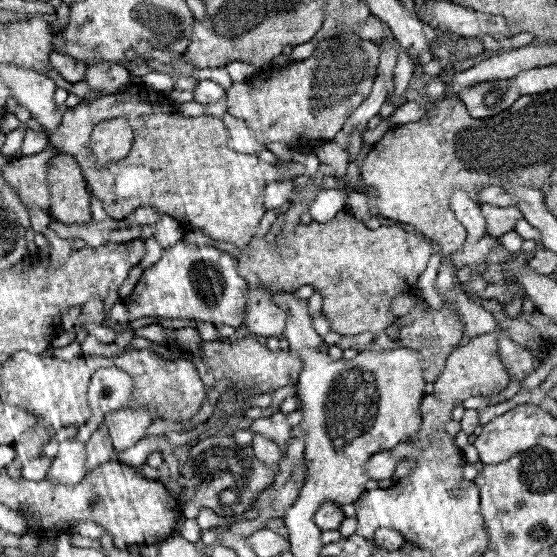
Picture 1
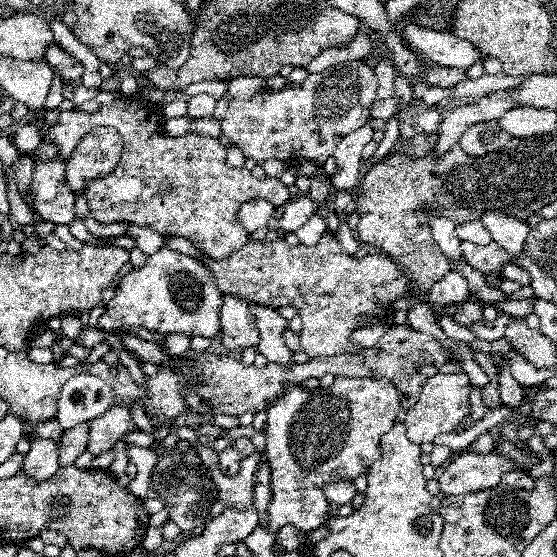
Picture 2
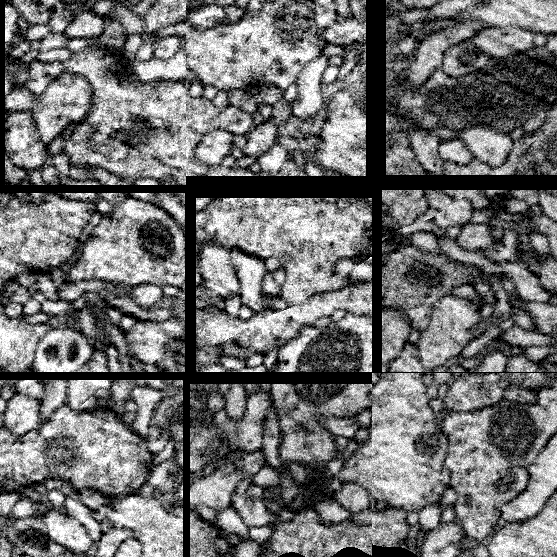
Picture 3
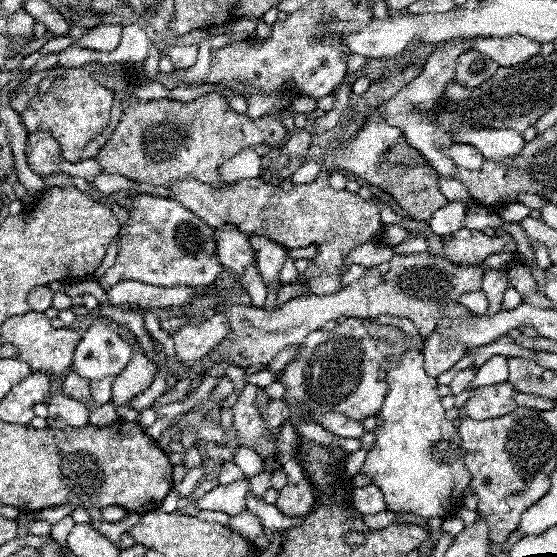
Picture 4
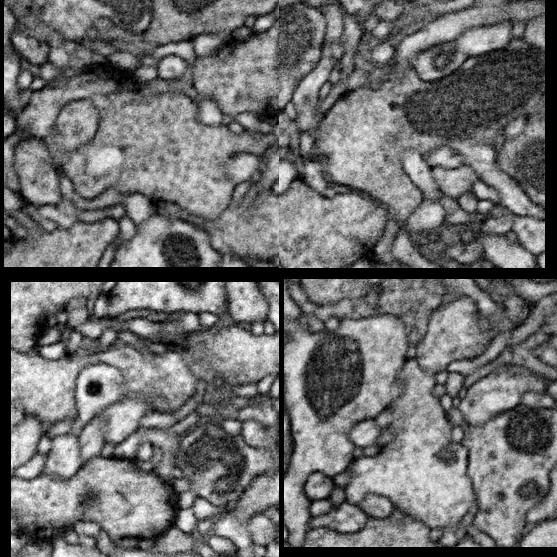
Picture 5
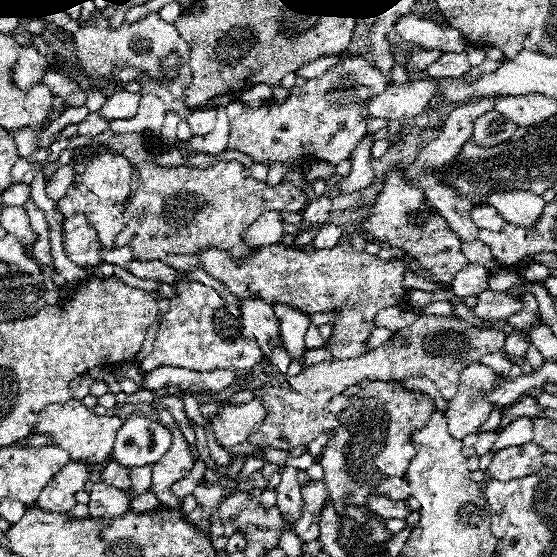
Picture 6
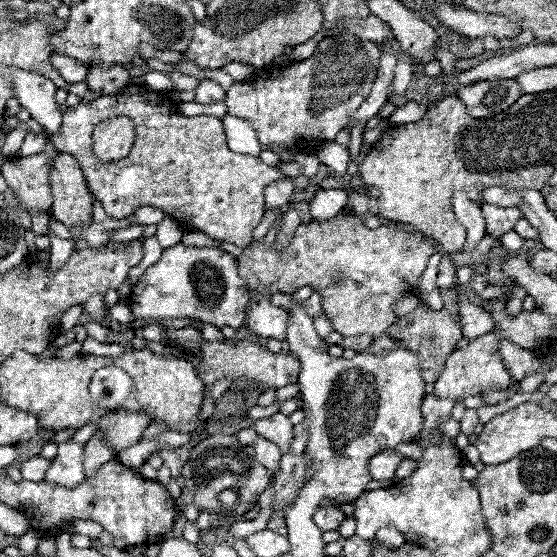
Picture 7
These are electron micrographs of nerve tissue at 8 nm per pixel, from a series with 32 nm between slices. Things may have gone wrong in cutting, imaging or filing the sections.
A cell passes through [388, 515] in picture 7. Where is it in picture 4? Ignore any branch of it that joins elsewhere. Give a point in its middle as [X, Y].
[418, 461]

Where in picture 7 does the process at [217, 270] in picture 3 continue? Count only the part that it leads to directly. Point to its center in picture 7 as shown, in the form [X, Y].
[269, 322]

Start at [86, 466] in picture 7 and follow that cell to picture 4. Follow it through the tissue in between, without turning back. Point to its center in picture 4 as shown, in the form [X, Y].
[101, 390]

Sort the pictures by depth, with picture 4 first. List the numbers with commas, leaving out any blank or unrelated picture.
4, 6, 3, 2, 5, 1, 7

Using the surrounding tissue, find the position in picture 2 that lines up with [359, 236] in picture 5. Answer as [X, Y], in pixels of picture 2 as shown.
[382, 300]

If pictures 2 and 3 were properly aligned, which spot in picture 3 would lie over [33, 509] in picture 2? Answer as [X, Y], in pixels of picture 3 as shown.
[36, 454]

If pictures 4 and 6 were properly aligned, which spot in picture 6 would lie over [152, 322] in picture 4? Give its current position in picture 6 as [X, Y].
[192, 407]

